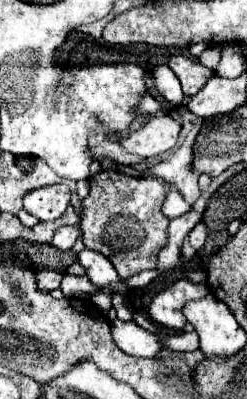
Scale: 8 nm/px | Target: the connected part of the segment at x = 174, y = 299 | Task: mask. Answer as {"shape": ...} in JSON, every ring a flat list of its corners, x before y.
{"shape":[[177,280,173,286,167,290,159,292,153,302,149,304,149,318,165,328,173,330,183,330,185,326,185,316,183,316,183,304,187,300,203,298,209,292,207,284,191,284,187,280]]}

